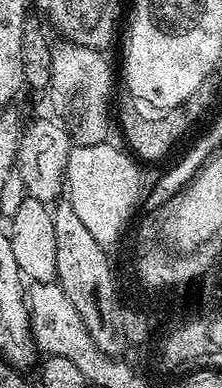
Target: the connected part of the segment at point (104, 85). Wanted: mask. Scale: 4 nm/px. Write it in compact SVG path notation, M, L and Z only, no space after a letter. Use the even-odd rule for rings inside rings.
M57 40L52 47L54 71L46 90L52 104L51 116L59 121L68 137L77 145L98 145L108 133L108 104L112 101L112 65L98 49Z

